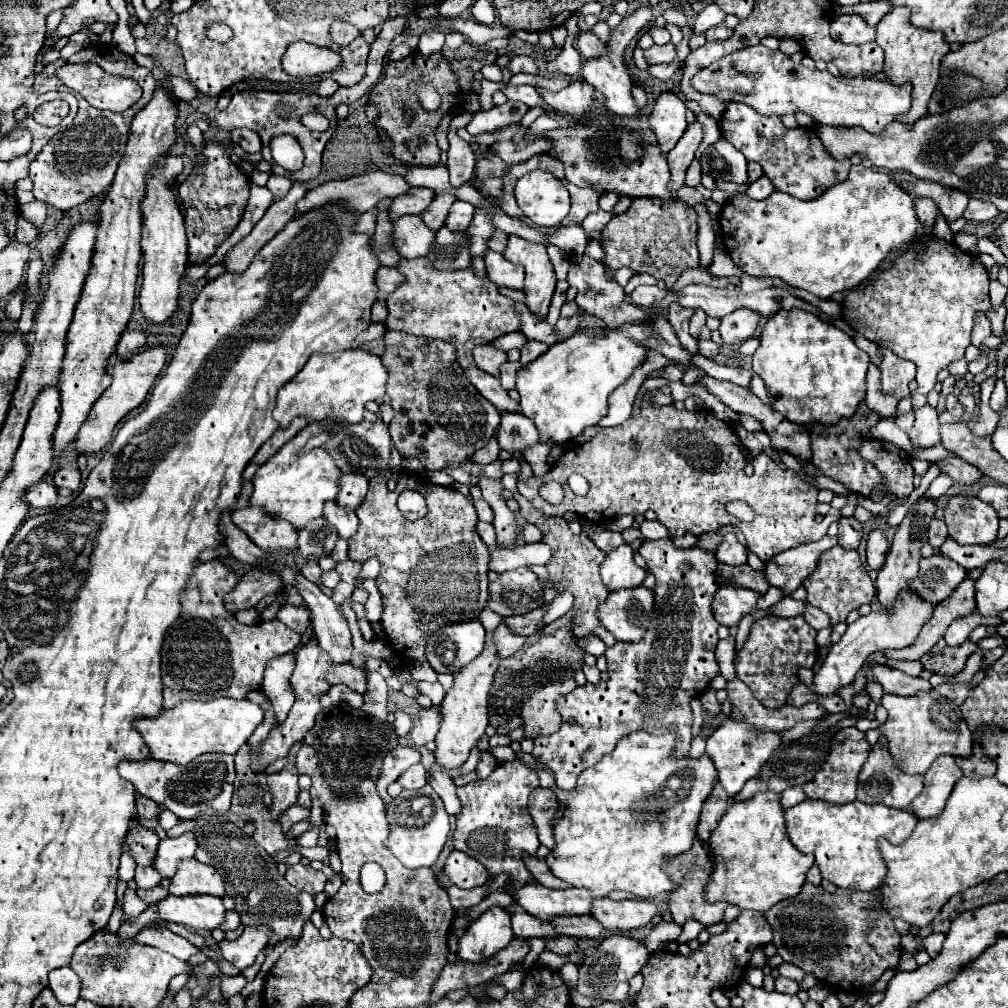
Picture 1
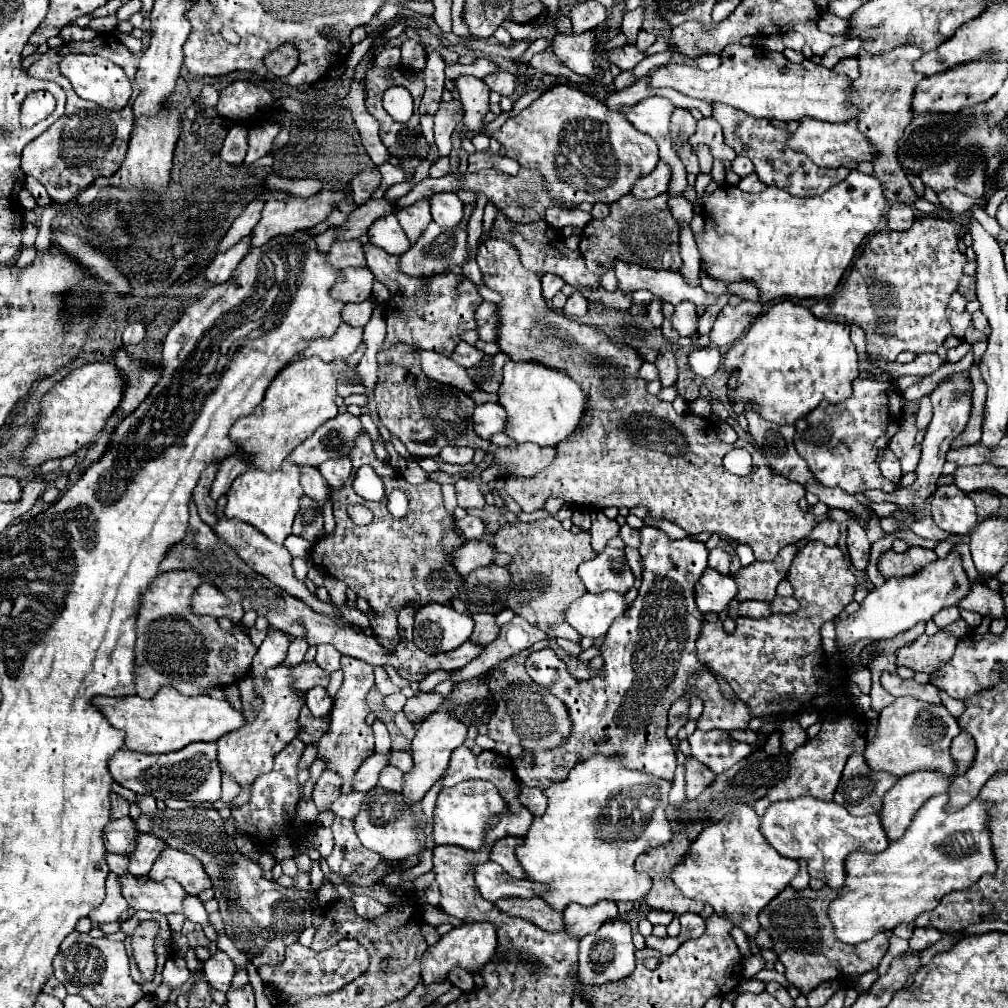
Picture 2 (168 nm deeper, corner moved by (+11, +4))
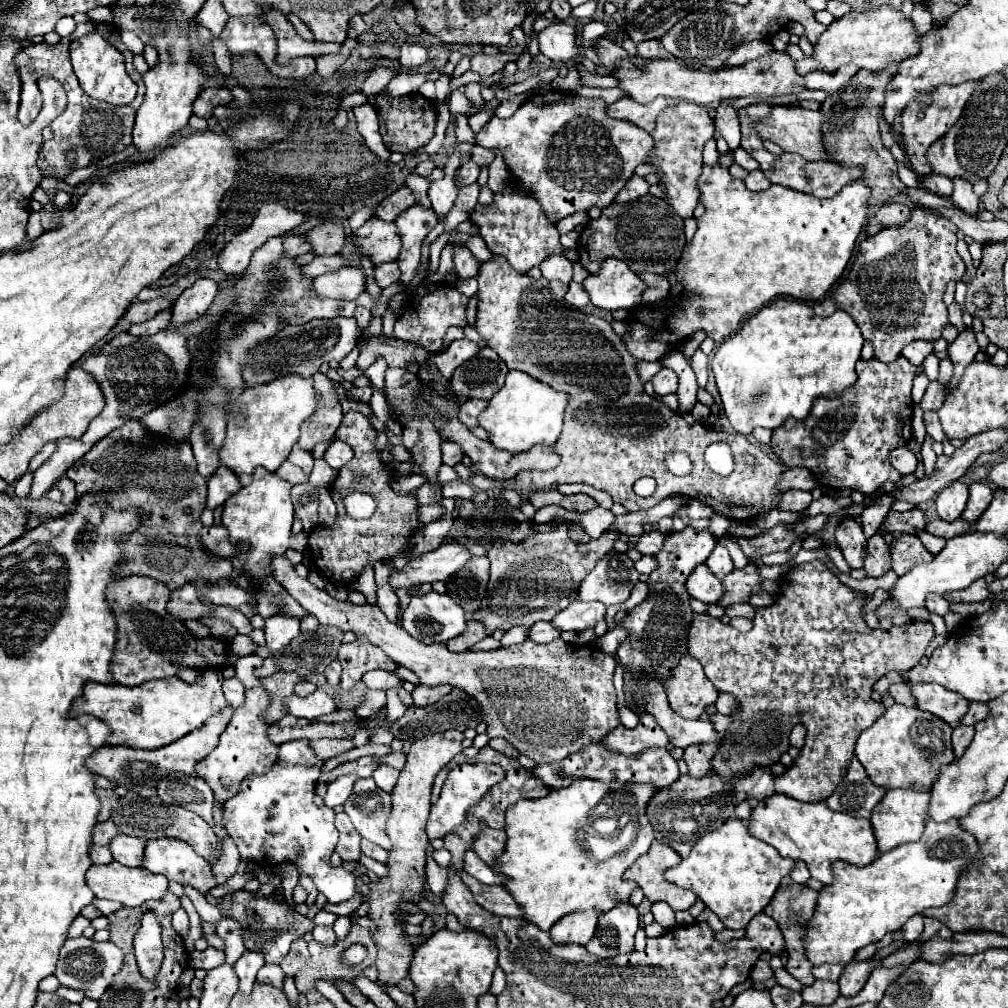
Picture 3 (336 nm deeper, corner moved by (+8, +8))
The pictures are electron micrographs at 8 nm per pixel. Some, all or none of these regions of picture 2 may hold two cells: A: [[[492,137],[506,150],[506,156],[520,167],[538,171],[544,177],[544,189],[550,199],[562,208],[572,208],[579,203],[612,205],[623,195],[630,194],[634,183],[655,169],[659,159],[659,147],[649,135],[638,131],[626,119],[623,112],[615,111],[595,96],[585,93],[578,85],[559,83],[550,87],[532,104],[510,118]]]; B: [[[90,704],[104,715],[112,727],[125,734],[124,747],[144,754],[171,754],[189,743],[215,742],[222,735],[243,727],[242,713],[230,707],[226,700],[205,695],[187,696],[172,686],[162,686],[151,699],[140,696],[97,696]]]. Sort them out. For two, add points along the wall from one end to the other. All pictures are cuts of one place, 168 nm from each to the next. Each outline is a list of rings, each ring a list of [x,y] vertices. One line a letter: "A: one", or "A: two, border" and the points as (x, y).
A: one
B: one

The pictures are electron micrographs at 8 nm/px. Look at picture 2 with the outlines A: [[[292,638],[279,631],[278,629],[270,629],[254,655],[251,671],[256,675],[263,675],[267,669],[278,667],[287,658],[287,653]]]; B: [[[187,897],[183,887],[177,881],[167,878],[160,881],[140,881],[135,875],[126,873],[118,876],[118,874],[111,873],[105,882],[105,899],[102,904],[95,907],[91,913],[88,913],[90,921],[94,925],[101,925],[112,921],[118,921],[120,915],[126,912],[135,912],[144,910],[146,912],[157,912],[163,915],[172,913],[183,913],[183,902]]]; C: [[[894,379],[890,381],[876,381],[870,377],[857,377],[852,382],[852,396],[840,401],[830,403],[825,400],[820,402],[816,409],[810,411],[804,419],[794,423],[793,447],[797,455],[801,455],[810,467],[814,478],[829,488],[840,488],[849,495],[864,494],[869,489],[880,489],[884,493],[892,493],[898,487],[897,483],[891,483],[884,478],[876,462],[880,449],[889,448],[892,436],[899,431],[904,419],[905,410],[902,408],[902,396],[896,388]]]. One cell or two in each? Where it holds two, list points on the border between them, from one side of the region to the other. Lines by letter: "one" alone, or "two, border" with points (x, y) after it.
A: one
B: two, border (119, 876), (120, 892), (125, 898), (130, 911)
C: one

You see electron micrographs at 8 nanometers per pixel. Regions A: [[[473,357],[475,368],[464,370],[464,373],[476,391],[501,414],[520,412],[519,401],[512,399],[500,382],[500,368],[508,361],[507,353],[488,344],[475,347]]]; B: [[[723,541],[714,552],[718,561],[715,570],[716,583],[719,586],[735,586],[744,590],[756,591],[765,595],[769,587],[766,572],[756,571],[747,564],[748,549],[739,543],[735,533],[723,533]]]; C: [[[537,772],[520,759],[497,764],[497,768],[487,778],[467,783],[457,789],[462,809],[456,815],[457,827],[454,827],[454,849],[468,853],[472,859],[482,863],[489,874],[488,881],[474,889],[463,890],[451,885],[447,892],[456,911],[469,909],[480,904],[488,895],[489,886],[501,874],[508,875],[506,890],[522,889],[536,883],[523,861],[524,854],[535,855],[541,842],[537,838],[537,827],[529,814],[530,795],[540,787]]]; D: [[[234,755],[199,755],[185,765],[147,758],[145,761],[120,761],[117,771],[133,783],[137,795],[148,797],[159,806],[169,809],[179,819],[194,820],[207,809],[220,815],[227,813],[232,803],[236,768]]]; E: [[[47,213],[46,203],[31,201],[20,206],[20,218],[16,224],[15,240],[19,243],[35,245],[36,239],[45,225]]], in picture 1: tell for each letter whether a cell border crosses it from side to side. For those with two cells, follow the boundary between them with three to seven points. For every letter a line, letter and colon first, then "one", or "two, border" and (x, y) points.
A: two, border (476, 365), (480, 370), (484, 370), (499, 378)
B: two, border (718, 562), (734, 565), (746, 564)
C: one
D: one
E: two, border (20, 218), (24, 217), (40, 231)

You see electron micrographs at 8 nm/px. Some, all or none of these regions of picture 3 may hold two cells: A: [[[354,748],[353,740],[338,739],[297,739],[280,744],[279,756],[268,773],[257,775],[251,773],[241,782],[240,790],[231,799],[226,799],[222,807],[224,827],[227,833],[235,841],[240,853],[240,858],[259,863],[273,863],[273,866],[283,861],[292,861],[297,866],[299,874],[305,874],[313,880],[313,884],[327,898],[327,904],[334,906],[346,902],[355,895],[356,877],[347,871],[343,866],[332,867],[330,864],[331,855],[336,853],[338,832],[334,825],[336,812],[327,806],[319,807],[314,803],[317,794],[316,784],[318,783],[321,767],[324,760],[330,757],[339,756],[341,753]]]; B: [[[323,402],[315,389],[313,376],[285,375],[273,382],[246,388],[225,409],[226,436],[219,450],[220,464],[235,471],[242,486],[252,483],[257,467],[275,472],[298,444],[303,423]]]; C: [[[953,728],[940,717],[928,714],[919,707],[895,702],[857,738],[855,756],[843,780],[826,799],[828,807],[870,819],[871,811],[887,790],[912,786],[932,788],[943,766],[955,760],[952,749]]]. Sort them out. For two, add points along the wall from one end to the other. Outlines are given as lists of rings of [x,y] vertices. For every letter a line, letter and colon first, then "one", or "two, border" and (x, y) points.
A: two, border (309, 740), (310, 750), (323, 760)
B: one
C: two, border (856, 755), (867, 776), (876, 784), (888, 789)

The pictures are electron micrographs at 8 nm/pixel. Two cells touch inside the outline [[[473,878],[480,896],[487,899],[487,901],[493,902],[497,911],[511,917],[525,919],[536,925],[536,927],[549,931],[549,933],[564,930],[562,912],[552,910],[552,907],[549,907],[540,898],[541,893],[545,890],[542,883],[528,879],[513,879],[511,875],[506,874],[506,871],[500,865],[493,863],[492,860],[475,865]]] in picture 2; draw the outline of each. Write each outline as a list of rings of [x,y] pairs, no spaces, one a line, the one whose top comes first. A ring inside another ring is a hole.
[[[492,860],[477,864],[473,868],[477,891],[482,898],[490,902],[500,899],[519,897],[519,899],[530,899],[540,896],[545,890],[542,883],[528,879],[513,879],[507,875],[500,865]]]
[[[540,896],[530,899],[511,897],[500,899],[493,904],[497,911],[511,917],[525,919],[549,933],[564,930],[562,912],[552,910],[552,907],[549,907]]]

